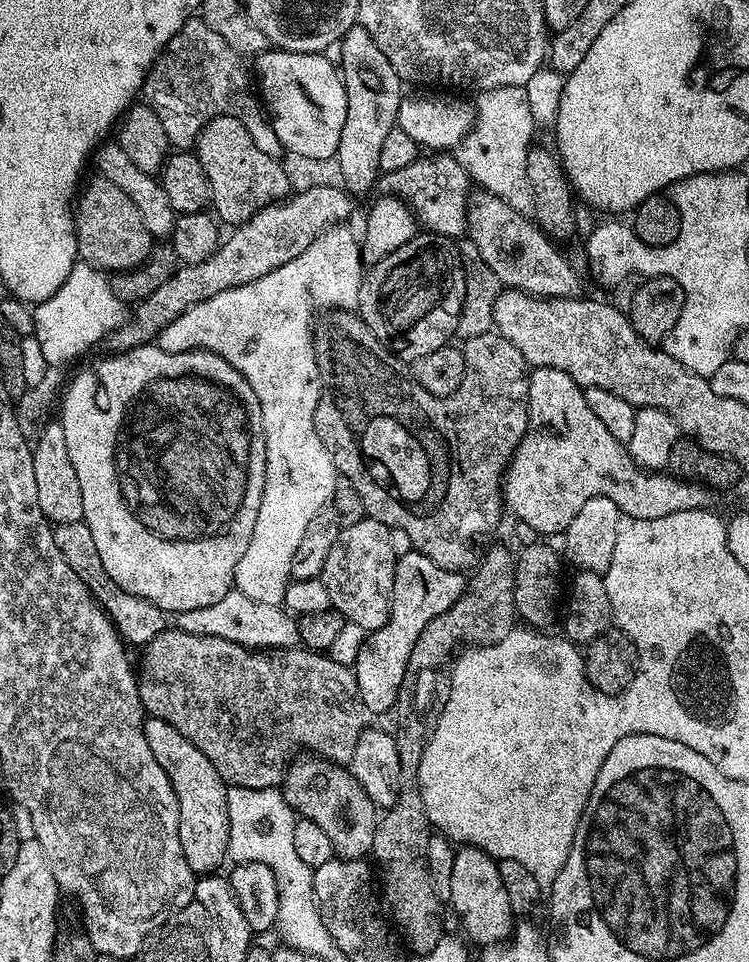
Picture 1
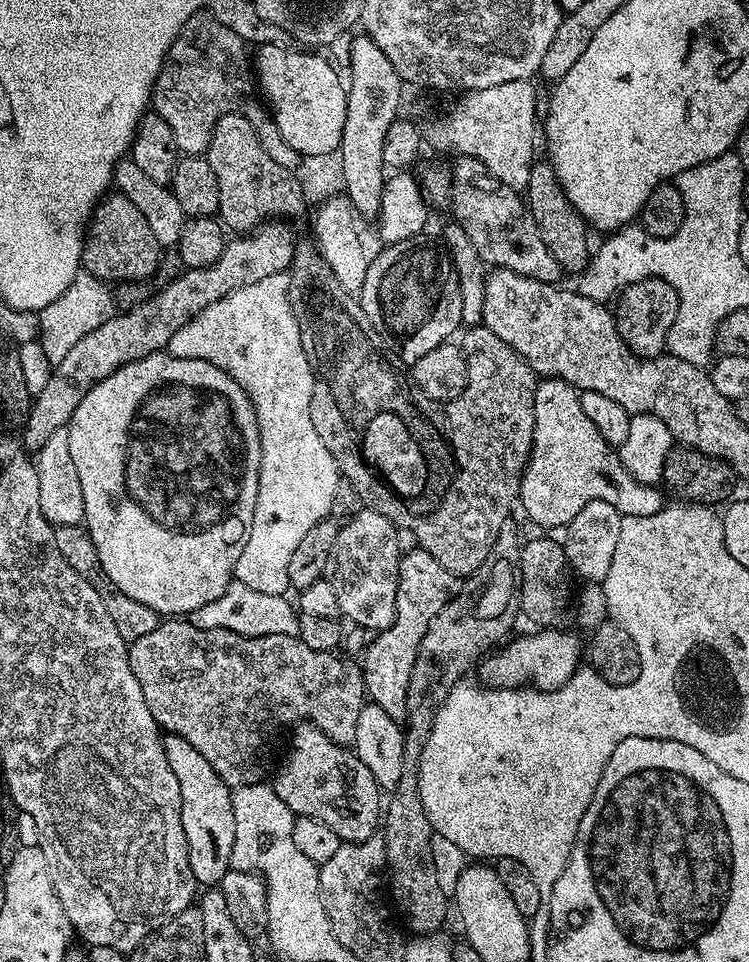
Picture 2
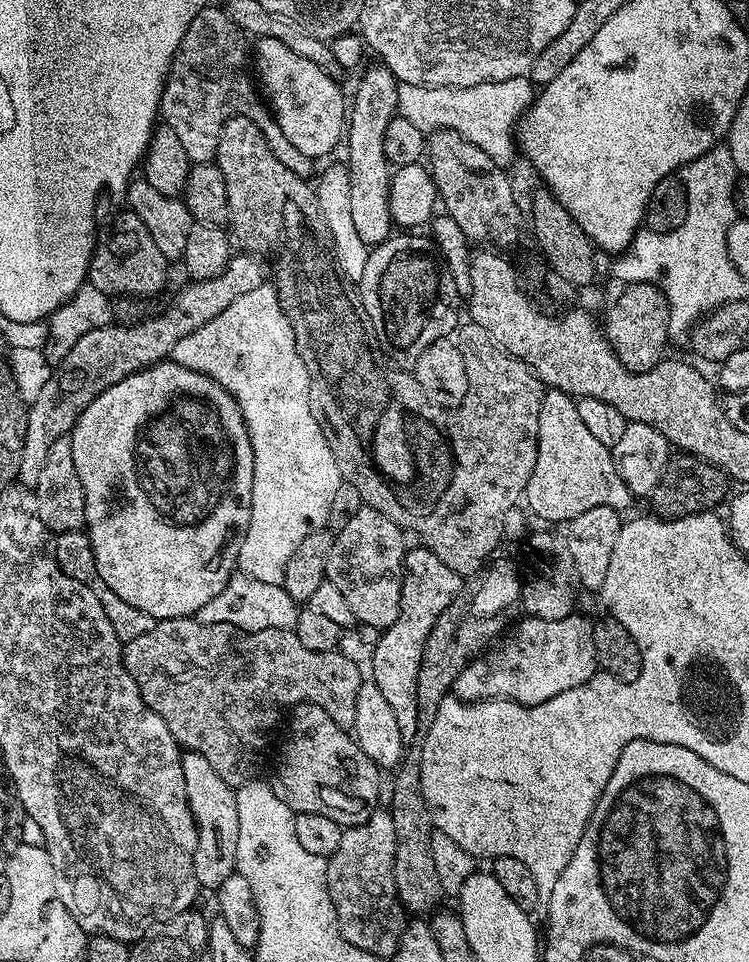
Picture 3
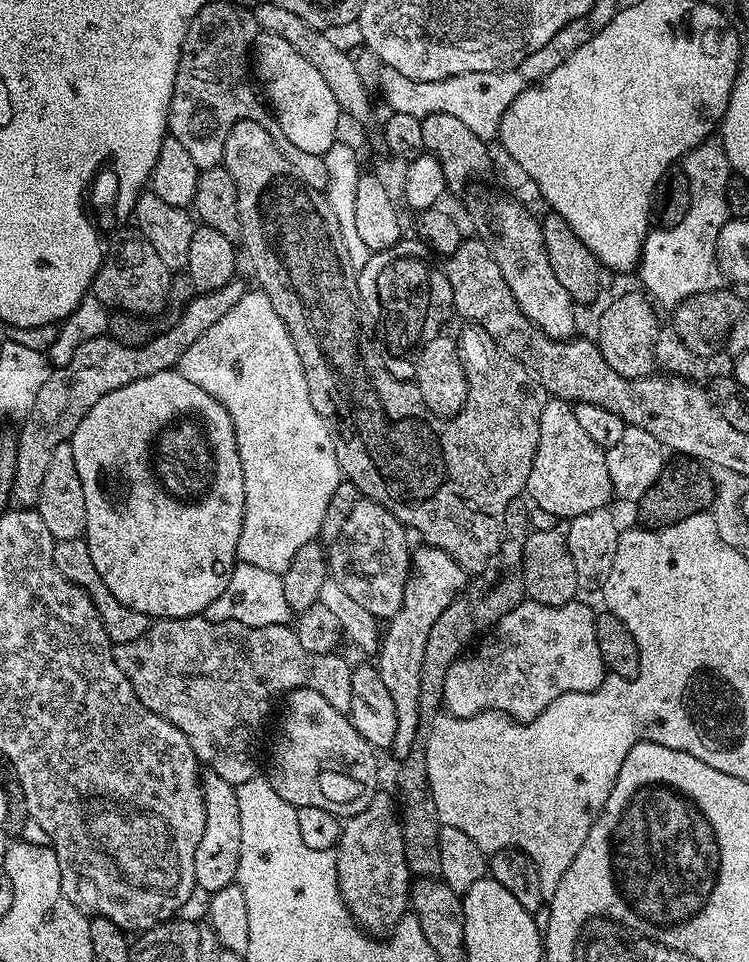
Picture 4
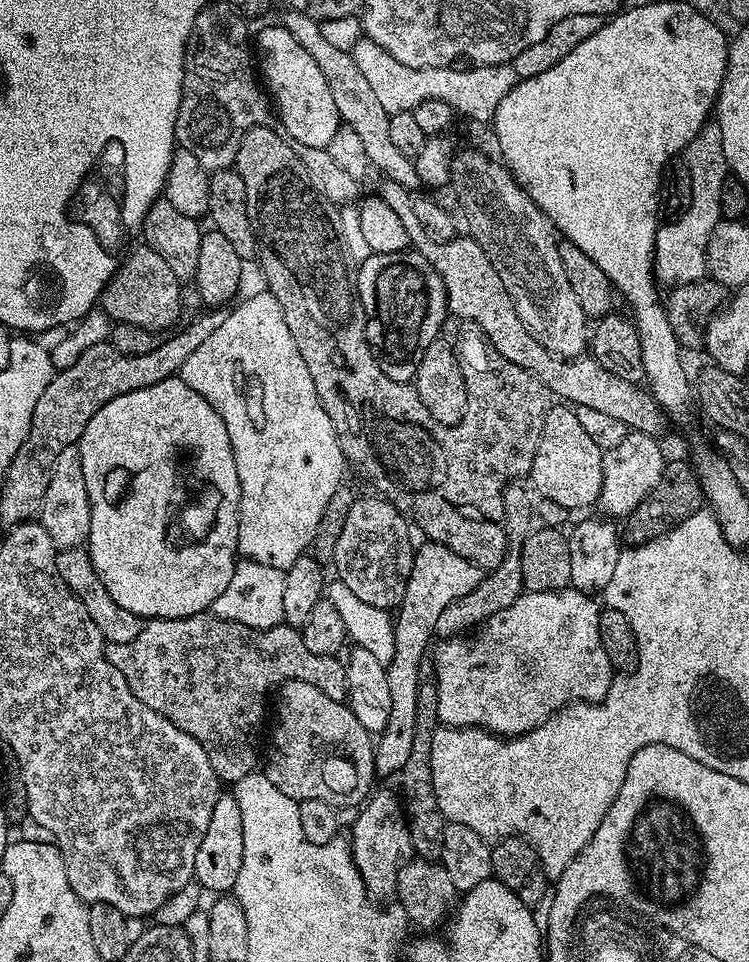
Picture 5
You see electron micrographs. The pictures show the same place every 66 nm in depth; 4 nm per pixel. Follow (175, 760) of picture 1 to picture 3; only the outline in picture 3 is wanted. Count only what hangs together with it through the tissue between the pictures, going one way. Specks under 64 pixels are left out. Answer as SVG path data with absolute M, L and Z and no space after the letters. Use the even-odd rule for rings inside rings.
M185 751L180 757L182 776L186 778L186 794L192 817L196 819L198 846L194 850L194 878L201 889L215 890L236 872L238 846L238 802L236 788L222 782L214 766L202 754Z

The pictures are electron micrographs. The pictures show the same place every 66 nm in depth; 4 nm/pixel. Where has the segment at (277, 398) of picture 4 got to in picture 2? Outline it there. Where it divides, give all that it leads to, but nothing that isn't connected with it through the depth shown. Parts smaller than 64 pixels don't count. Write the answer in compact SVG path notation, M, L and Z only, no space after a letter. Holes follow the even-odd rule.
M279 272L278 274L270 274L270 278L262 278L262 282L254 282L254 286L242 286L238 290L234 290L234 294L223 296L218 302L206 306L206 310L198 313L193 320L186 322L186 326L182 326L182 330L178 330L178 334L174 334L174 338L170 338L166 349L168 355L174 358L198 358L199 360L205 360L214 366L218 366L223 372L228 372L230 378L234 378L234 382L238 382L238 386L242 386L242 390L246 390L250 402L254 406L254 414L258 418L258 430L260 431L258 502L254 506L254 522L250 526L250 534L246 538L246 546L242 550L242 554L238 554L234 580L237 584L250 586L250 590L259 590L261 594L274 594L275 596L283 596L289 591L290 558L294 555L294 550L298 547L298 542L302 542L302 537L313 526L318 526L318 522L329 519L332 511L332 503L334 502L334 490L338 486L338 482L342 479L340 469L337 468L330 450L326 450L326 442L322 442L322 438L318 438L318 430L314 430L314 418L310 418L310 398L314 394L316 376L312 372L312 364L308 361L308 355L302 350L302 338L298 330L298 318L296 317L295 310L292 309L292 301L288 299L289 287L289 273Z

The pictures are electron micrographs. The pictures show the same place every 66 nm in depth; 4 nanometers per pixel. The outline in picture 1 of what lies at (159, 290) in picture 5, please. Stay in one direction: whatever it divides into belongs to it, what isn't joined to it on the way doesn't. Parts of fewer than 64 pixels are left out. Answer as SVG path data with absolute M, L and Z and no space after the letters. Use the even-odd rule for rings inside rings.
M99 174L79 189L74 200L76 255L83 263L105 274L125 272L144 263L154 247L154 237L142 222L138 206L112 180Z

